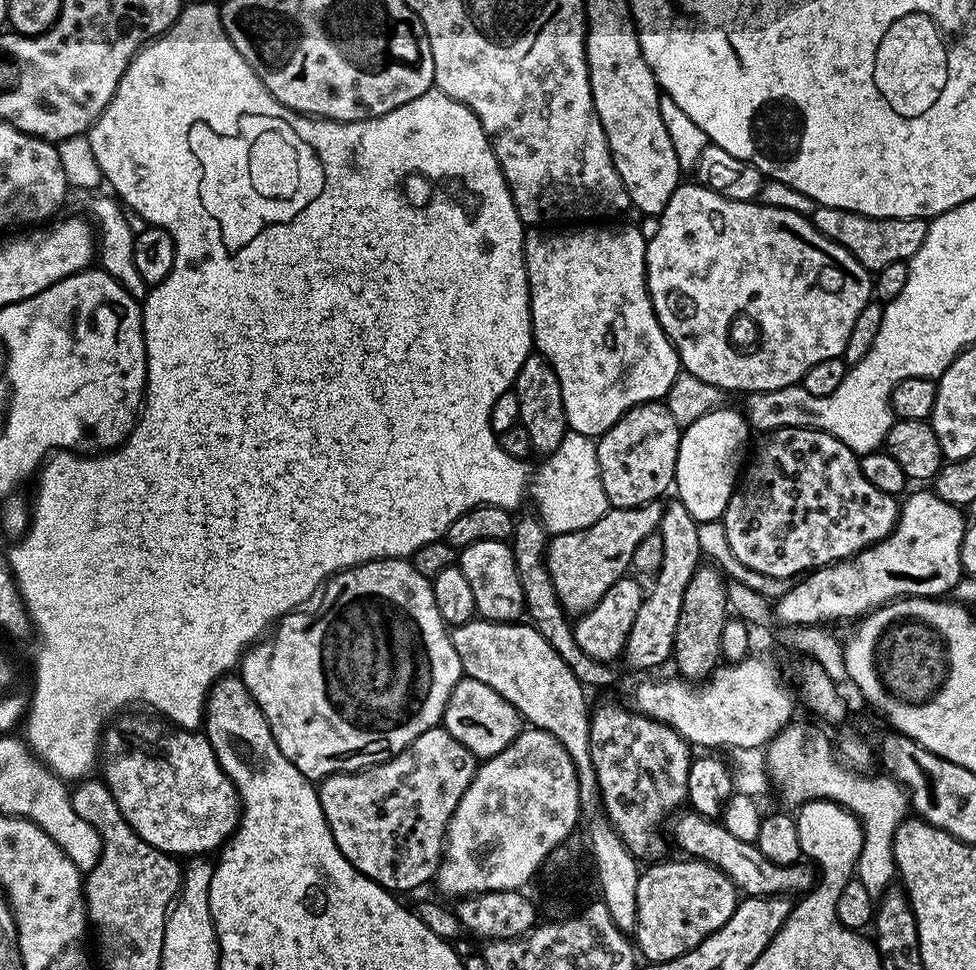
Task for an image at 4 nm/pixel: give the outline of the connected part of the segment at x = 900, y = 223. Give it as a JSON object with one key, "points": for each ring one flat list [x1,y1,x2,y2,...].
{"points":[[818,206,810,217,812,225,826,238,830,238,838,246,845,248,863,268,879,270,890,266,890,262,905,262,911,260,922,246,928,233,928,220,914,218,878,218,877,216,863,216,850,210,841,208,826,208]]}

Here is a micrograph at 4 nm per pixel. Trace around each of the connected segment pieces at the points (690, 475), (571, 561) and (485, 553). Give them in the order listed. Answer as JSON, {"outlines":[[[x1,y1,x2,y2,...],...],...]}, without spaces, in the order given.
{"outlines":[[[730,408,717,409,683,429,676,459,674,492,697,522,720,520,727,510,736,491,738,473,742,468,740,455,744,452,748,432,750,425,743,413,733,414]],[[656,502,646,504,643,508,609,507,604,516,598,518,598,522,594,522,589,528,583,528,577,532,562,532,549,539,548,550,544,554,544,565,548,567,548,577,552,579,556,596,565,613,576,612,575,614,580,614,599,603,607,591,621,578,622,574,629,571,632,555,638,548,638,544,647,535,657,531,661,511,661,505]],[[481,540,479,544,468,544,459,549,458,567,464,571,474,590,481,617,495,622,516,622,523,617,520,615,525,615,524,590,514,562,511,543,502,540]]]}

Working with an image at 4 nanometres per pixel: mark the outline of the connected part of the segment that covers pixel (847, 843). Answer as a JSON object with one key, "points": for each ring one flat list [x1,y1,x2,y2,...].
{"points":[[807,800,799,805,797,812,795,822,801,855,820,866,822,880,819,879,814,887,831,899,832,920,835,920,838,899,856,872,864,840,862,823,851,812,831,800]]}

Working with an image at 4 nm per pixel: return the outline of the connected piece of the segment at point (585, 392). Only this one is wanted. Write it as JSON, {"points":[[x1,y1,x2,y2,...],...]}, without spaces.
{"points":[[634,225,625,228,604,228,608,226,568,226,563,230,532,230,524,238,524,265,528,275,528,303,532,305,532,339,539,355,547,360,556,371,558,382,562,386,562,402,566,410,569,429,575,435,599,438,611,430,631,408,641,404,660,402,665,399,676,375,682,371,676,348,662,330,658,318,652,309,652,299,648,293,648,273,644,270,646,262,646,236]]}

